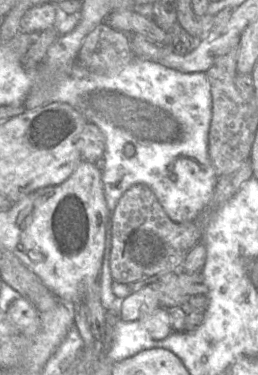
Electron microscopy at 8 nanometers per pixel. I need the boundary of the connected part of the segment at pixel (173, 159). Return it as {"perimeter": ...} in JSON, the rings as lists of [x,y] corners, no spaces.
{"perimeter":[[[137,57],[111,73],[91,72],[75,63],[71,71],[52,86],[48,102],[69,104],[103,133],[105,166],[101,173],[110,212],[121,196],[138,183],[146,184],[154,192],[167,216],[177,223],[193,221],[209,206],[218,176],[208,154],[212,97],[205,72],[184,73]]]}

